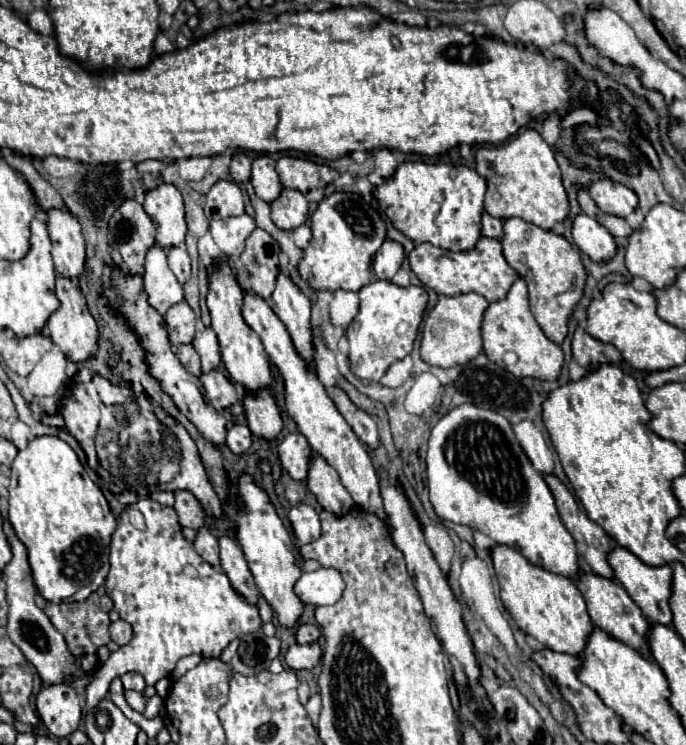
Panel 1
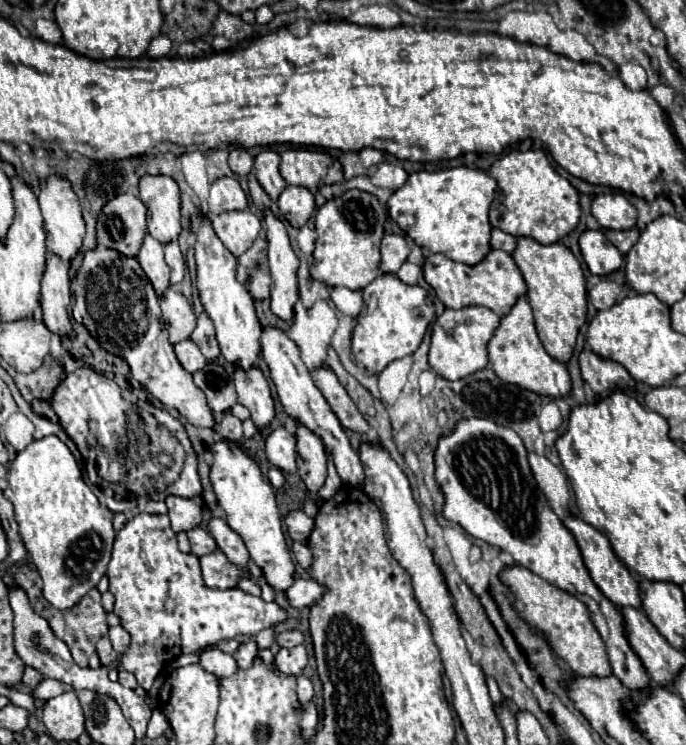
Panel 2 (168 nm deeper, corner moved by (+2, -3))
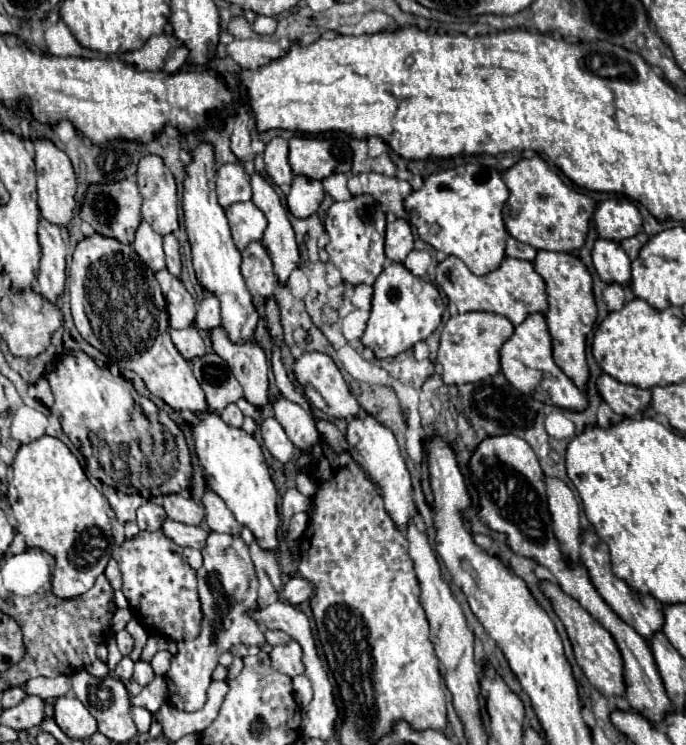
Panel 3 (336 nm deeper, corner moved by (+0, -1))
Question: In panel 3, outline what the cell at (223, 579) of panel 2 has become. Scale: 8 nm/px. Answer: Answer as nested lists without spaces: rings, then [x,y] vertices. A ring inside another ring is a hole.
[[[212,531],[208,535],[206,547],[202,549],[204,565],[196,571],[198,575],[198,593],[204,609],[204,621],[202,621],[202,633],[196,641],[182,641],[176,643],[178,653],[172,657],[170,671],[166,673],[166,685],[168,685],[168,703],[180,711],[198,711],[206,703],[206,691],[212,681],[212,671],[218,665],[218,659],[224,651],[228,651],[234,643],[246,643],[262,647],[266,643],[266,637],[252,621],[246,611],[254,609],[256,597],[258,597],[258,581],[256,581],[256,569],[252,565],[248,547],[244,545],[242,537],[228,537],[224,533]]]

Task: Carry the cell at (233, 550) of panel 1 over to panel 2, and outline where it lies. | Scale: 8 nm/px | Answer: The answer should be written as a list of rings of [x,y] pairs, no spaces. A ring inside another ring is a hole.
[[[220,517],[210,519],[208,531],[214,535],[218,547],[226,553],[226,557],[228,557],[234,565],[238,565],[240,569],[246,569],[246,563],[248,563],[248,559],[250,559],[250,553],[248,553],[248,549],[246,549],[246,545],[244,545],[242,537],[240,537],[236,531],[232,531],[232,529],[228,527],[228,523],[226,523],[224,519],[220,519]]]

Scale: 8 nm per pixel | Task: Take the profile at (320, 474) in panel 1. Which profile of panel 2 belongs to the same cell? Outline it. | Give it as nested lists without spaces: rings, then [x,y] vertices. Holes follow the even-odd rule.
[[[296,423],[294,437],[296,437],[296,453],[298,453],[296,463],[300,477],[306,483],[306,487],[312,493],[316,493],[316,489],[320,489],[326,479],[324,443],[318,439],[318,435],[314,435],[314,431],[302,427],[302,423]]]

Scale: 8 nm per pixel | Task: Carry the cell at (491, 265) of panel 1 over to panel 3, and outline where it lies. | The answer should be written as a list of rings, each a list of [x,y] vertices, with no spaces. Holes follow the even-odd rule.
[[[446,257],[436,267],[436,283],[442,287],[446,297],[456,303],[460,313],[490,311],[508,317],[514,325],[520,325],[528,313],[544,313],[548,307],[542,277],[534,271],[530,261],[520,261],[514,257],[506,257],[498,269],[482,277],[474,275],[458,257]]]

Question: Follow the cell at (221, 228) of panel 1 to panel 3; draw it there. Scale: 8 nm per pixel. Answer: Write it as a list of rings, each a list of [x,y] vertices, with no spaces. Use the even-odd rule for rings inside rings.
[[[236,203],[226,209],[226,217],[230,223],[232,239],[240,251],[244,251],[252,241],[260,241],[266,229],[264,213],[252,203]]]

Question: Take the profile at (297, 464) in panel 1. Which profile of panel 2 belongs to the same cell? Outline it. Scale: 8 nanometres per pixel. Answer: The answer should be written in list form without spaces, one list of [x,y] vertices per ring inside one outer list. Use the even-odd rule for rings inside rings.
[[[295,422],[293,426],[282,426],[274,429],[266,437],[266,457],[270,465],[276,465],[284,473],[294,473],[296,471],[296,430]]]

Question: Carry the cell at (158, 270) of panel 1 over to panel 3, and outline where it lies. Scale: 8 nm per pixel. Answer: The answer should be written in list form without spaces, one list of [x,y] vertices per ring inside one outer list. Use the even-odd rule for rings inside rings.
[[[142,221],[138,231],[136,231],[136,239],[134,239],[134,251],[140,255],[140,259],[154,271],[162,271],[166,269],[166,255],[162,251],[162,237],[146,223]]]

